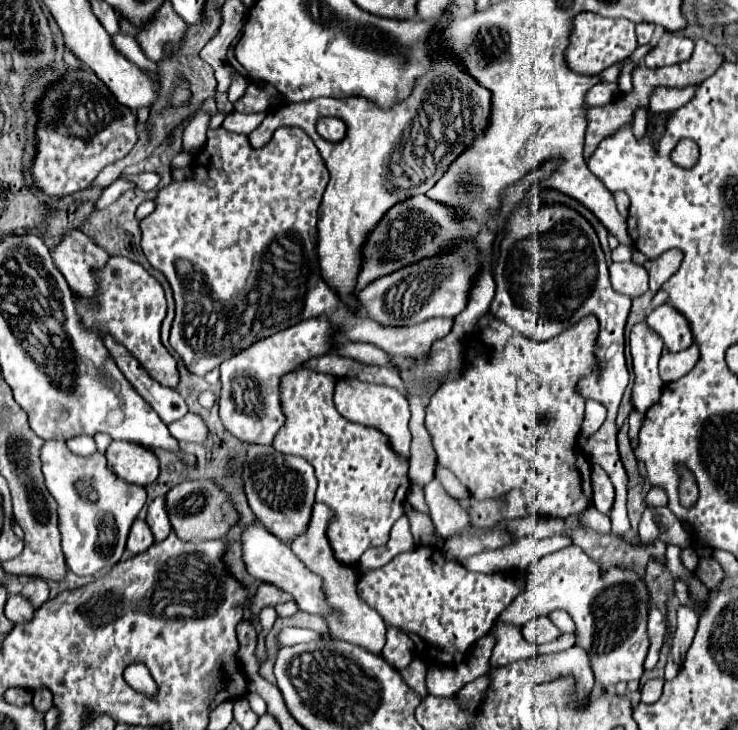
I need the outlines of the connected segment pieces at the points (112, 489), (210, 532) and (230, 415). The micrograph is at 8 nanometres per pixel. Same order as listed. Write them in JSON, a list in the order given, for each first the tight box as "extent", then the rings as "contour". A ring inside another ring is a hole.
[{"extent":[41,439,145,575],"contour":[[[55,439],[45,441],[41,447],[41,471],[47,491],[57,501],[67,567],[75,575],[95,575],[99,569],[117,565],[125,551],[129,527],[145,505],[145,489],[117,479],[101,453],[79,457],[67,449],[65,441]]]},{"extent":[165,481,237,541],"contour":[[[183,481],[169,489],[165,495],[165,509],[175,535],[181,541],[207,541],[221,539],[237,521],[237,513],[227,497],[209,481]]]},{"extent":[219,317,335,445],"contour":[[[319,317],[313,321],[297,323],[267,339],[261,339],[261,343],[253,343],[253,347],[247,347],[245,351],[233,355],[233,359],[227,359],[225,363],[221,363],[223,387],[219,397],[219,417],[225,429],[245,443],[271,445],[275,431],[281,427],[281,423],[285,423],[285,417],[281,415],[279,395],[277,395],[277,383],[281,375],[297,369],[309,357],[329,353],[333,345],[333,335],[335,335],[335,329],[329,325],[329,321]],[[235,393],[249,393],[249,413],[237,405]]]}]

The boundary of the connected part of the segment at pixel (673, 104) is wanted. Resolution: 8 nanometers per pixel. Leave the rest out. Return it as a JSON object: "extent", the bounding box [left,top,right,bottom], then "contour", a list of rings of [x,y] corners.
{"extent":[649,85,699,111],"contour":[[[699,85],[685,87],[685,89],[669,89],[669,87],[657,87],[649,97],[651,111],[669,111],[687,105],[693,97]]]}

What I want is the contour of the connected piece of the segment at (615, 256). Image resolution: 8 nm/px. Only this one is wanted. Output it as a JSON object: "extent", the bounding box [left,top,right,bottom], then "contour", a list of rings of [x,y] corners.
{"extent":[611,243,631,262],"contour":[[[627,243],[627,245],[617,245],[617,247],[615,247],[615,249],[613,249],[611,252],[613,262],[623,262],[631,260],[631,249],[631,243]]]}

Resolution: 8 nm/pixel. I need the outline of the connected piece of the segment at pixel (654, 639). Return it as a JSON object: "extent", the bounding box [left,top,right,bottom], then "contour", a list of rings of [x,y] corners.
{"extent":[645,607,665,669],"contour":[[[649,607],[649,615],[647,615],[647,635],[649,635],[649,653],[645,659],[645,669],[653,669],[659,661],[659,651],[663,645],[663,633],[665,633],[665,621],[663,615],[659,613],[659,609]]]}

